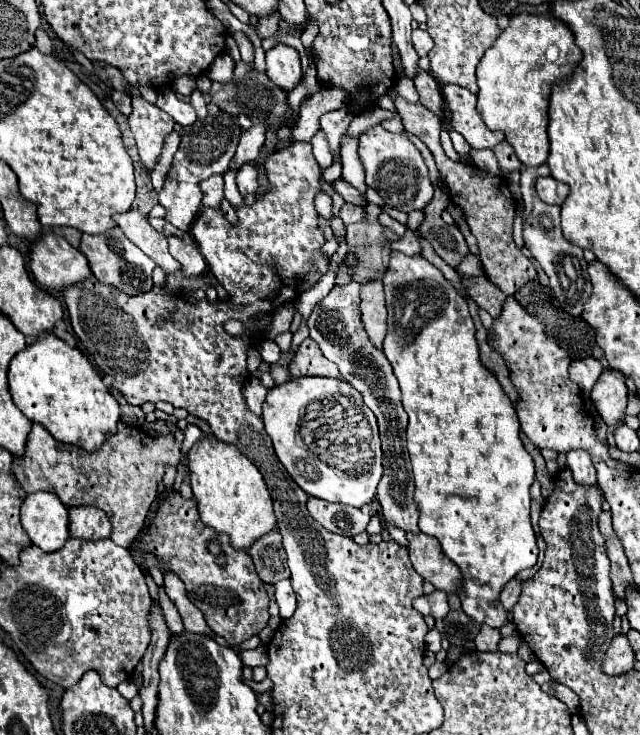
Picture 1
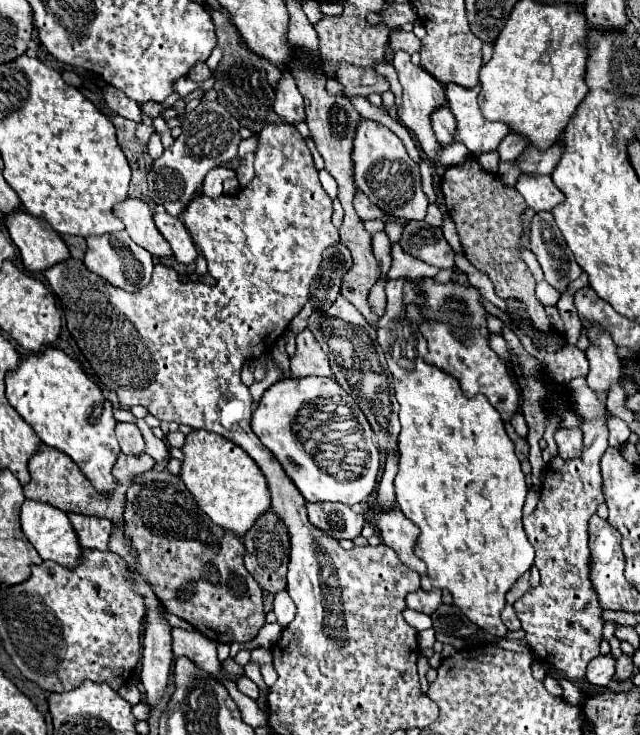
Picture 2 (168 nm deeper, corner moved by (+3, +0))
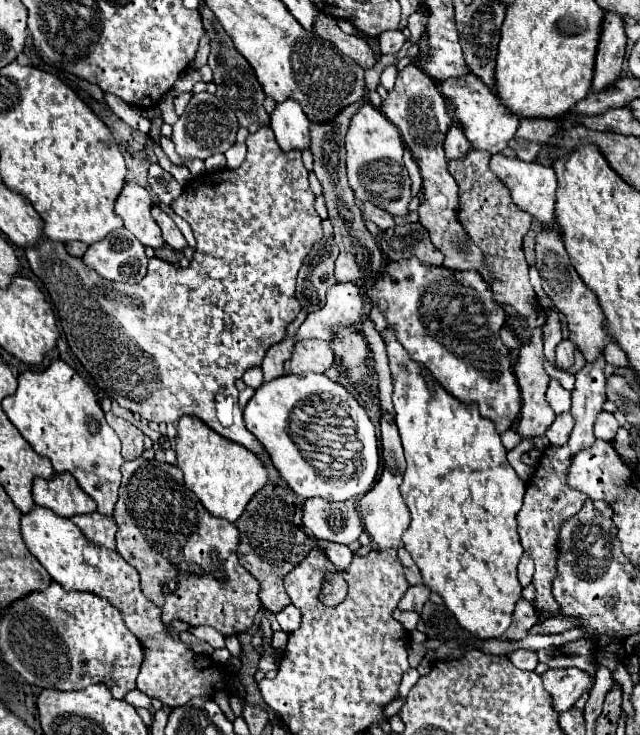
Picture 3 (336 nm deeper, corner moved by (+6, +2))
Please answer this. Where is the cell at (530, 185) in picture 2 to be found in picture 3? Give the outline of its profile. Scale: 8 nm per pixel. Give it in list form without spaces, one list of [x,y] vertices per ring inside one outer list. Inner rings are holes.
[[[493,155],[491,161],[489,161],[489,167],[509,187],[513,201],[523,211],[527,211],[529,215],[533,215],[543,225],[549,225],[551,223],[553,209],[555,209],[555,193],[557,193],[557,177],[555,177],[555,173],[553,173],[551,167],[539,165],[535,161],[533,163],[523,163],[519,159],[507,159],[503,155]]]

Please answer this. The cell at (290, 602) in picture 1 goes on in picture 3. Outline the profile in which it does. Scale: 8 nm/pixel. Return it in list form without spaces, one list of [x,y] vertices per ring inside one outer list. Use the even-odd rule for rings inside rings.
[[[295,605],[283,607],[275,617],[277,617],[277,621],[285,633],[293,633],[293,629],[297,629],[301,623],[301,613]]]

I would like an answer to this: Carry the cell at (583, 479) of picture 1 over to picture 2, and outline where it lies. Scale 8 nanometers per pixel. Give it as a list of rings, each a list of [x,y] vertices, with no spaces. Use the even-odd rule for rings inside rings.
[[[558,429],[554,433],[558,455],[562,459],[574,459],[582,453],[582,431],[580,429]]]

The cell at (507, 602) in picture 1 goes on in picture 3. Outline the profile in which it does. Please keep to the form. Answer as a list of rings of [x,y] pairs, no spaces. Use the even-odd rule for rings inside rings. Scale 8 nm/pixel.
[[[523,553],[521,561],[519,561],[519,583],[525,587],[531,583],[531,577],[533,577],[533,561],[527,553]]]

